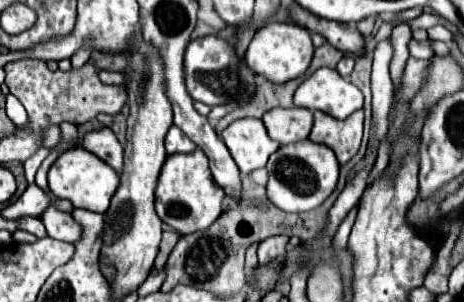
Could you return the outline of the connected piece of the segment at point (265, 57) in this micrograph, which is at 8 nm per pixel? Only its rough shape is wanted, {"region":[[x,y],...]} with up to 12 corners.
{"region":[[268,23],[244,59],[272,83],[304,75],[314,55],[310,33]]}

